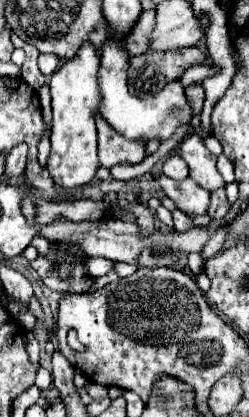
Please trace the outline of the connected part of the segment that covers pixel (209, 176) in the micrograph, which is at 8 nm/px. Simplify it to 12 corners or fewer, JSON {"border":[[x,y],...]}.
{"border":[[187,132],[175,154],[189,166],[189,178],[215,192],[225,186],[199,134]]}

